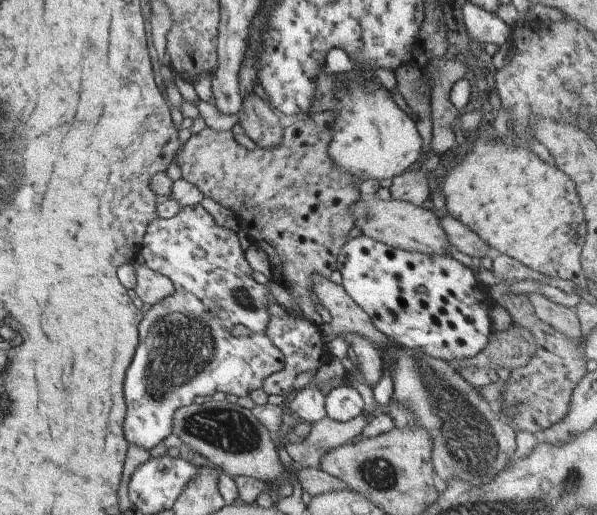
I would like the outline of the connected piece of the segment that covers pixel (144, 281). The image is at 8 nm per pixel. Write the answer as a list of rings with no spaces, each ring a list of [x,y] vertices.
[[[134,263],[134,272],[138,278],[138,286],[134,290],[144,302],[150,302],[151,306],[168,298],[175,291],[170,278],[150,270],[148,265]]]

